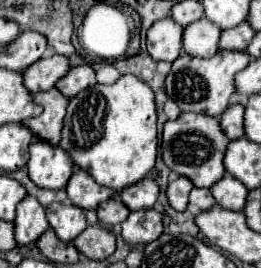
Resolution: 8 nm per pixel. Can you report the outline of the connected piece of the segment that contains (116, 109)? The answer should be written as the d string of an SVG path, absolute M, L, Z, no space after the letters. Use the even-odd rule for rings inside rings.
M122 75L114 85L94 85L82 91L80 95L70 99L68 113L64 119L60 147L68 151L78 167L88 171L98 185L110 187L114 191L122 191L128 185L134 185L142 177L146 177L158 155L158 129L156 129L156 101L154 91L132 75Z

